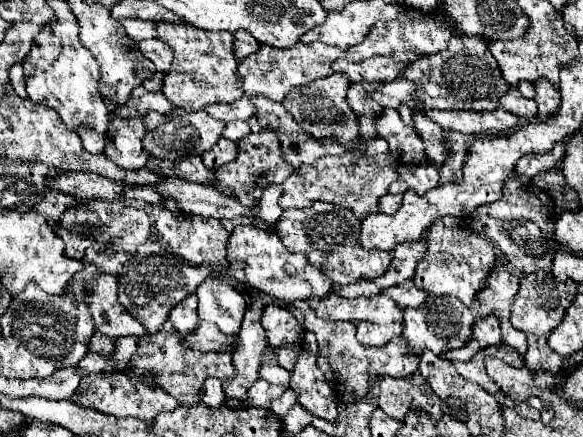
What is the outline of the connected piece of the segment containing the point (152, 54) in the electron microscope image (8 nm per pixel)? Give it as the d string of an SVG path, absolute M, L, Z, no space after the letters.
M152 38L152 40L140 42L138 48L140 48L140 52L142 52L148 60L154 62L154 66L156 66L158 72L170 70L172 54L170 54L170 48L166 48L166 44L160 44L160 42L156 42L156 38Z

